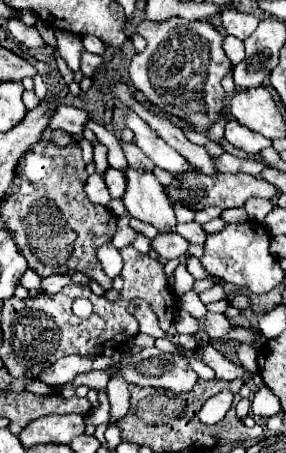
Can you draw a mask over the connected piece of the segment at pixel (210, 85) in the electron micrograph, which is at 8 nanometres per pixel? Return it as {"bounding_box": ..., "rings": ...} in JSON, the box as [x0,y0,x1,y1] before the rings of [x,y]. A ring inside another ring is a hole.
{"bounding_box":[130,18,230,130],"rings":[[[172,18],[166,22],[144,20],[136,26],[136,34],[146,38],[148,46],[130,62],[130,80],[146,100],[160,110],[190,122],[198,130],[206,130],[224,112],[224,88],[220,80],[230,70],[230,60],[222,50],[222,36],[206,20]]]}

